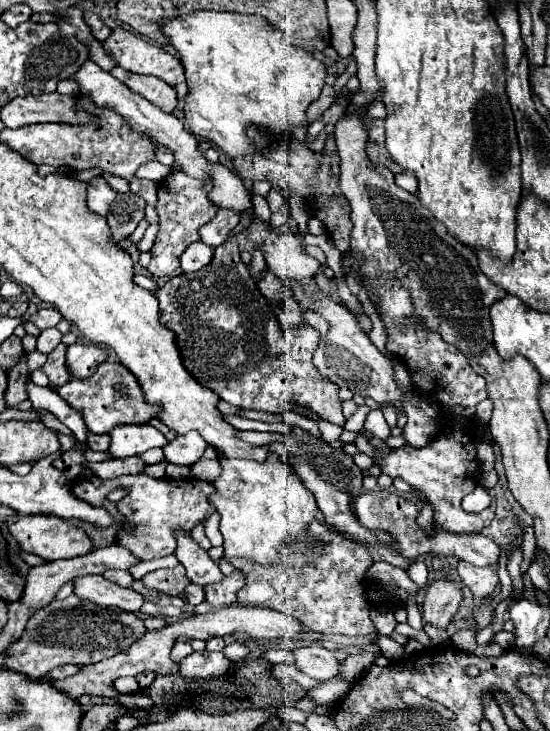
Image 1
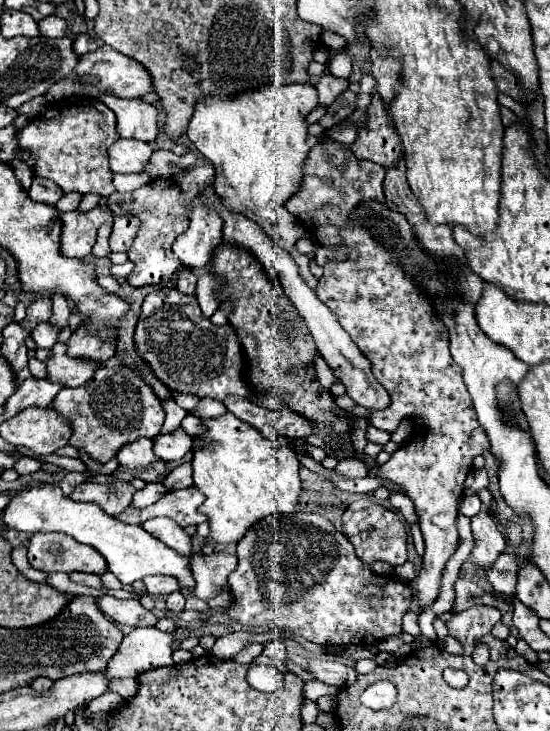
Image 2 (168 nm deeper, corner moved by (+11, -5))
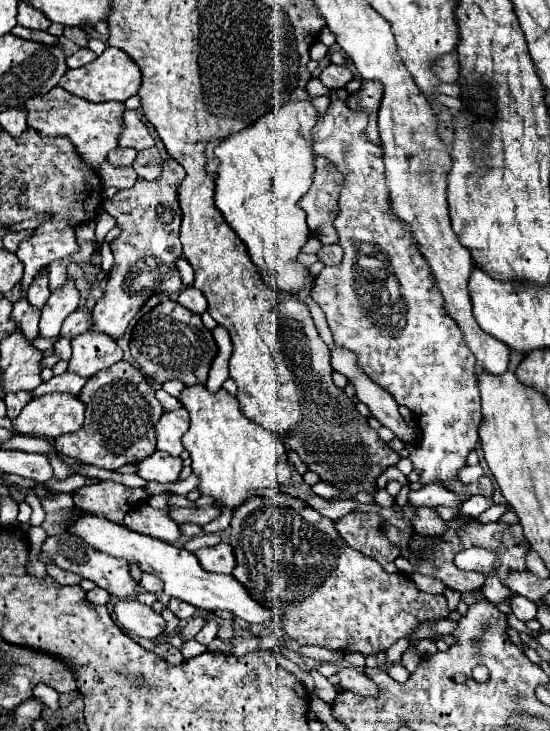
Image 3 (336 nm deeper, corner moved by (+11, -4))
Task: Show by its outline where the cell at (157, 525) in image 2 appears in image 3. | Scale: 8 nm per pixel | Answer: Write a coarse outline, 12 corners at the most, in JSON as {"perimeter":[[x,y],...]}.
{"perimeter":[[147,503],[133,507],[123,525],[167,541],[181,537],[167,509]]}

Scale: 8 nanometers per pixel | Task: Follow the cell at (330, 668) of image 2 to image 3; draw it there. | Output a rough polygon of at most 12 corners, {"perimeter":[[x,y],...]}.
{"perimeter":[[355,667],[337,673],[343,689],[373,697],[379,695],[365,673]]}

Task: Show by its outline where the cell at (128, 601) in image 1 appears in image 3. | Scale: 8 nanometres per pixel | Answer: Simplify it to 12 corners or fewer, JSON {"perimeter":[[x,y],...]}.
{"perimeter":[[119,601],[115,617],[121,629],[157,639],[165,621],[139,601]]}

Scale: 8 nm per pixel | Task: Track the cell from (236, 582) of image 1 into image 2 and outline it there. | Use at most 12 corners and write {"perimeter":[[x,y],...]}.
{"perimeter":[[193,554],[193,594],[219,596],[237,568],[233,554]]}

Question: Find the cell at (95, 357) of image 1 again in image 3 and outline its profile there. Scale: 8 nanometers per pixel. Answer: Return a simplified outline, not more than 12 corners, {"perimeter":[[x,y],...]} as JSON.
{"perimeter":[[163,161],[103,203],[121,235],[93,307],[119,339],[151,295],[179,293],[177,183]]}

